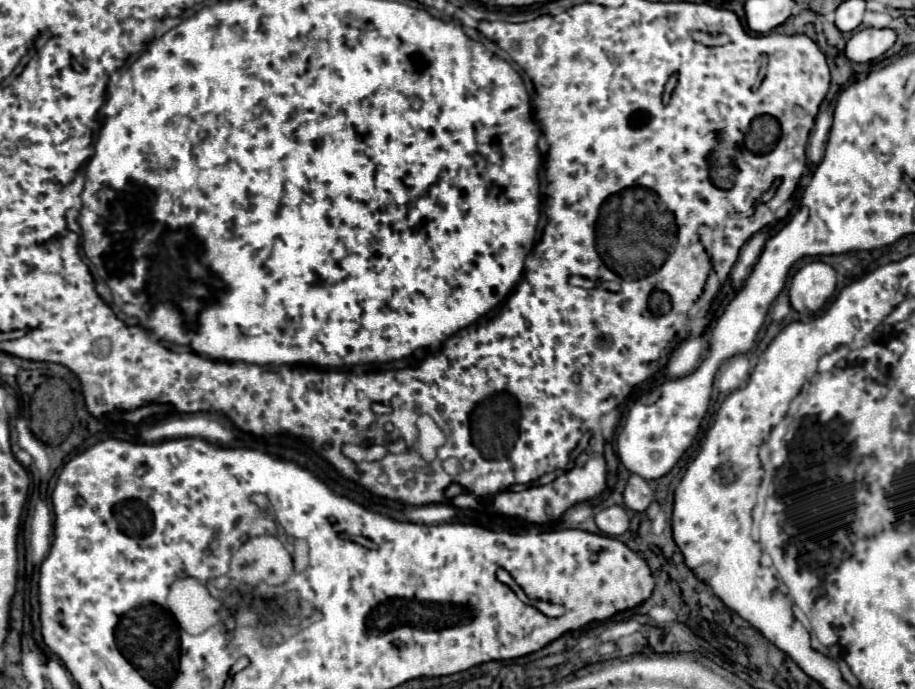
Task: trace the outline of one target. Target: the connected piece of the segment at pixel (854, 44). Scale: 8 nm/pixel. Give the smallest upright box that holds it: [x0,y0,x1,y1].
[845,29,897,63]

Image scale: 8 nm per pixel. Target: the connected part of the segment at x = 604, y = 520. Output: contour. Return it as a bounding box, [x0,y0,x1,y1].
[595,507,629,537]

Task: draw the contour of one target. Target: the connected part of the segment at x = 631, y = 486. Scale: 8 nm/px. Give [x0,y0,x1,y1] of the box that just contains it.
[623,475,653,511]

